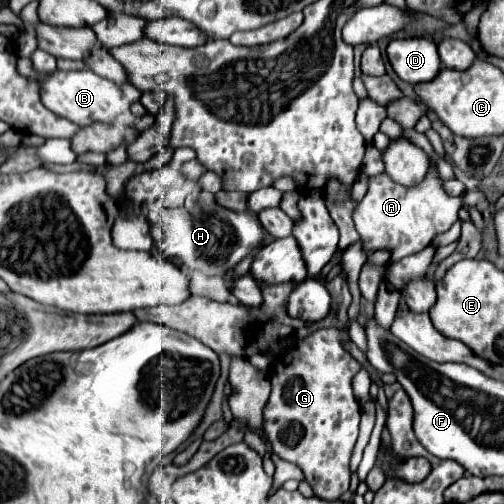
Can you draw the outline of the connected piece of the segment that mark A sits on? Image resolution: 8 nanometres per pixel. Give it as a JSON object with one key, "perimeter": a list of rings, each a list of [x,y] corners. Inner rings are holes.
{"perimeter":[[[429,158],[429,170],[423,182],[411,188],[395,184],[387,174],[371,176],[369,190],[353,212],[355,230],[361,236],[367,264],[379,266],[387,272],[391,264],[403,260],[405,256],[421,252],[433,242],[437,234],[447,232],[457,222],[457,212],[461,206],[463,206],[461,198],[447,196],[437,164],[431,158]]]}

